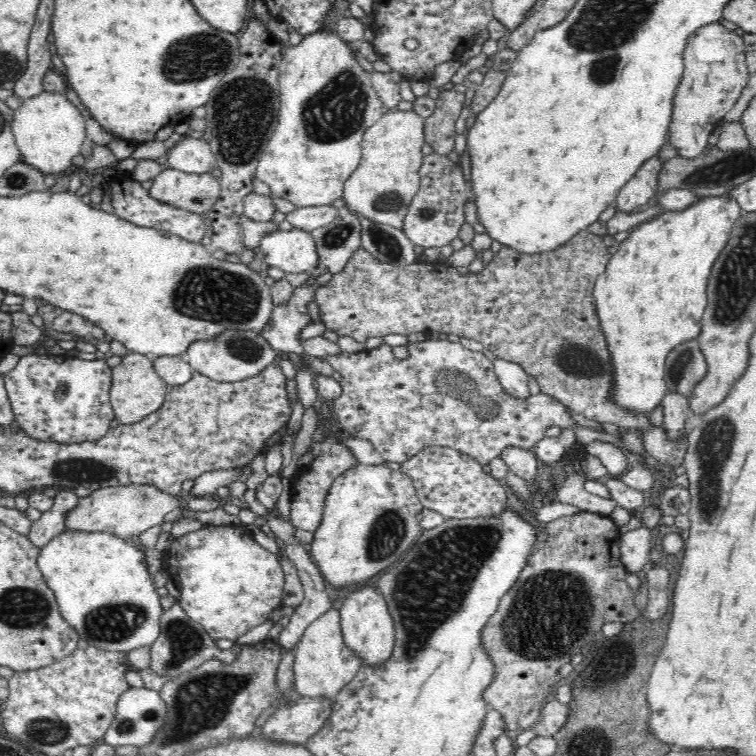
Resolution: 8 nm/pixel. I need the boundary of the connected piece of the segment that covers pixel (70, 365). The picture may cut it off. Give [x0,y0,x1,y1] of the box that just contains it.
[2,355,113,444]

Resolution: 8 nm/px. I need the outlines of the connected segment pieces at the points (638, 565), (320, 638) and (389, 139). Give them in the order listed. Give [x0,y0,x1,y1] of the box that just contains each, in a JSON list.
[[616,526,651,574],[293,610,361,699],[340,108,424,230]]

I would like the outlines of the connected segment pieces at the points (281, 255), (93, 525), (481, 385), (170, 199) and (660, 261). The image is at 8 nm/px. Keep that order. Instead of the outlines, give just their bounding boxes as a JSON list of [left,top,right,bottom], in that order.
[[258,228,318,274],[63,484,180,542],[326,340,576,464],[147,168,219,215],[592,196,743,416]]

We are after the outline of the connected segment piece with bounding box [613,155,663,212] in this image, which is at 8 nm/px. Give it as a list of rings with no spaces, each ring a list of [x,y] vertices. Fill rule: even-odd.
[[[655,155],[642,164],[636,174],[618,190],[613,202],[616,212],[631,212],[652,198],[657,185],[657,172],[662,163],[658,155]]]

